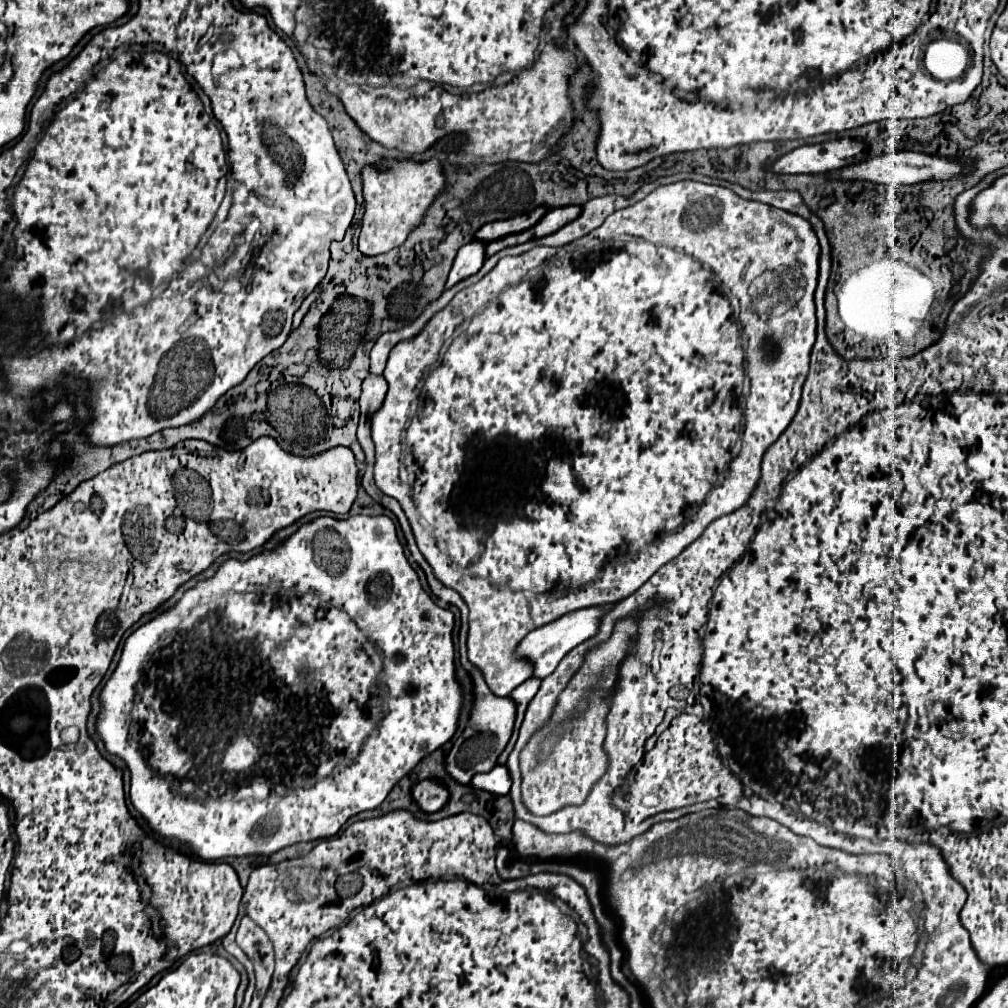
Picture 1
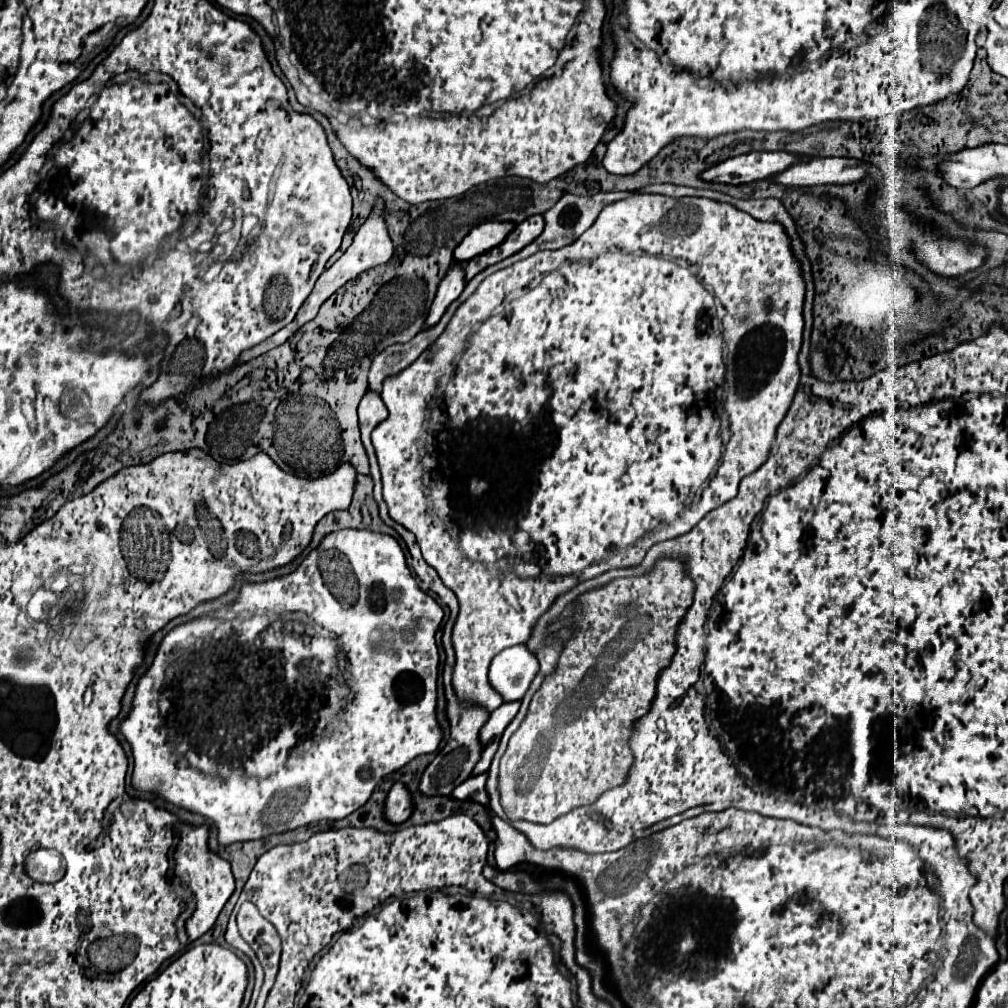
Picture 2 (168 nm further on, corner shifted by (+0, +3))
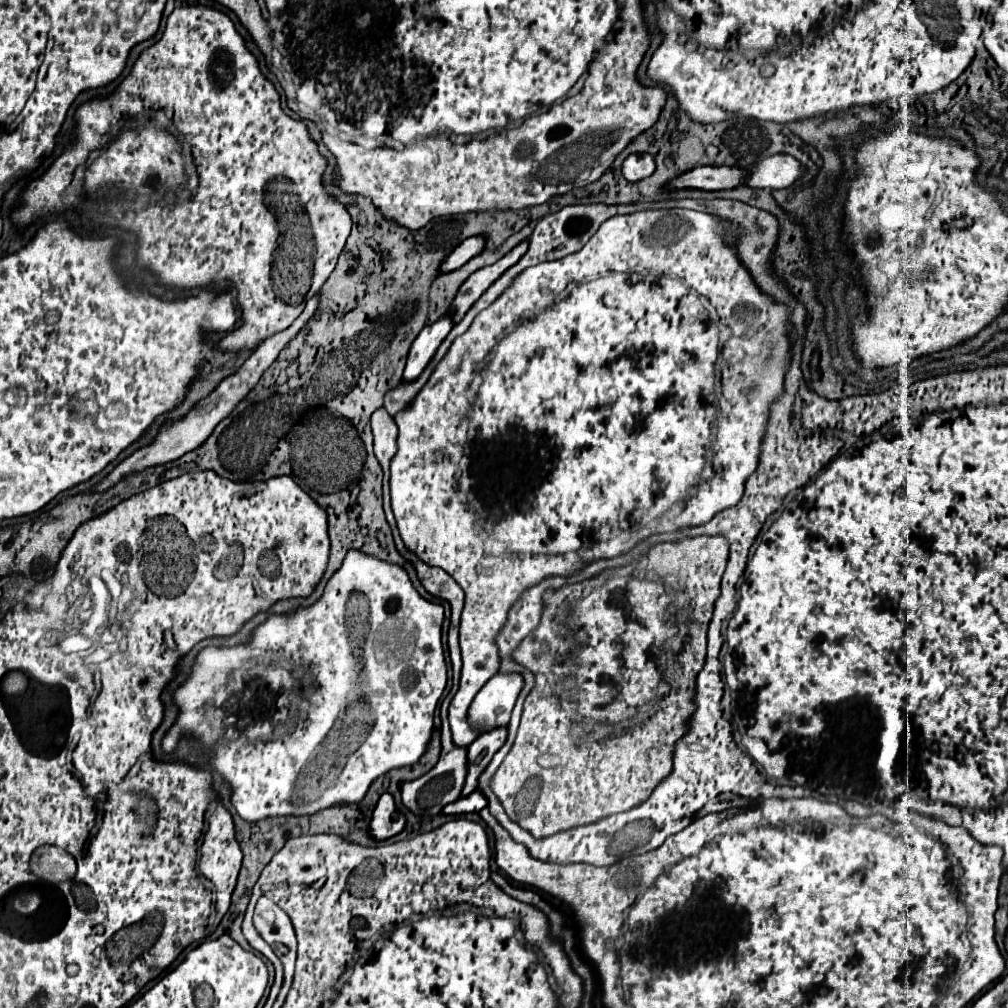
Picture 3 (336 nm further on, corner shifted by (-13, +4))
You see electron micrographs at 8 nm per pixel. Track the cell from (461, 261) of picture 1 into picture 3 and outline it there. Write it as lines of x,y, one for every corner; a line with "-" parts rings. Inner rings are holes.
442,316
438,322
422,328
422,332
412,342
410,352
408,352
408,362
406,362
404,376
402,376
404,382
414,382
424,372
424,368
428,366
428,362
432,360
432,356
436,354
438,346
444,342
452,326
454,324
450,322
450,318

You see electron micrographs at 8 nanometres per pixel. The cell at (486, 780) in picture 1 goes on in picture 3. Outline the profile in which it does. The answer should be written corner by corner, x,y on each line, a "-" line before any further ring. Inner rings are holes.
476,790
466,798
460,798
448,806
444,806
442,814
468,814
468,812
480,812
486,806
486,798

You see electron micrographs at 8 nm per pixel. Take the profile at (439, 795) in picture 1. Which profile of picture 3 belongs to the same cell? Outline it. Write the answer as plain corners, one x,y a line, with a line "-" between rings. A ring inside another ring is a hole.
386,792
380,796
380,800
374,806
372,812
372,820
368,824
368,832
374,840
386,840
396,836
398,832
402,832
406,820
404,814
398,812
398,808
394,806
394,798

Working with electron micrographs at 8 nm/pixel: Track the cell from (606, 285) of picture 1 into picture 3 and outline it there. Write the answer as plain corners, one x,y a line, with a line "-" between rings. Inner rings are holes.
674,208
674,210
644,210
644,212
626,214
626,216
614,216
614,218
606,220
606,222
598,228
598,232
590,238
590,242
588,242
582,250
576,252
576,254
570,254
562,259
554,260
554,262
542,262
542,264
538,264
538,266
534,266
534,268
530,268
530,270
524,270
524,272
514,280
514,284
502,294
502,298
498,298
494,304
490,304
486,310
482,310
482,312
474,318
472,326
470,326
462,336
458,336
458,338
454,340
454,344
450,346
448,354
446,354
444,360
438,364
440,368
436,368
436,370
432,372
430,380
428,380
426,386
420,390
420,394
414,398
414,402
412,402
406,410
402,410
402,412
398,414
398,418
394,418
396,424
398,424
400,434
398,434
398,452
396,452
396,456
392,458
392,464
390,464
390,470
392,470
392,476
390,476
390,492
392,492
392,512
394,512
394,516
396,516
398,530
400,530
400,536
402,536
402,540
404,540
404,546
406,546
410,552
414,552
424,564
428,564
428,566
438,566
438,568
442,568
444,572
448,572
448,574
460,584
460,588
462,588
464,594
466,594
466,604
464,604
464,612
462,612
462,620
460,620
460,638
458,638
458,642
460,642
460,654
462,654
462,680
460,680
460,688
458,688
456,696
454,696
452,702
450,702
450,708
448,708
448,720
450,720
450,730
452,730
452,742
454,742
454,744
458,744
458,746
470,746
470,744
476,740
476,736
478,736
478,734
474,734
472,730
466,730
466,714
464,714
464,710
466,710
466,706
470,706
470,698
474,698
474,694
478,694
478,690
480,690
480,688
496,674
496,670
498,670
498,662
500,662
500,660
498,660
498,650
496,650
496,646
494,646
494,634
498,634
498,630
502,628
502,622
506,622
506,610
510,610
510,606
514,604
514,598
518,598
518,594
522,594
528,586
540,582
540,580
546,578
546,576
556,576
556,574
558,574
558,576
566,576
566,574
572,574
572,572
578,570
578,566
582,566
582,562
590,562
592,558
612,558
612,556
618,556
618,554
630,550
638,540
642,540
642,538
646,538
646,536
650,536
650,534
674,532
674,530
684,528
684,526
698,526
698,524
704,524
704,522
708,522
716,512
734,506
734,504
742,498
744,482
746,482
746,478
748,478
748,476
756,470
756,466
758,466
758,446
760,446
760,442
762,442
762,434
764,434
764,428
766,428
766,414
768,414
766,404
770,404
774,398
778,398
778,394
782,394
784,374
786,374
786,370
788,370
788,360
790,360
790,326
788,326
788,310
786,310
786,306
776,304
772,298
768,298
766,294
762,294
762,292
756,288
756,284
752,282
748,270
738,262
734,250
730,250
730,246
724,242
724,236
720,236
718,230
720,230
722,226
724,226
724,222
718,220
718,218
714,218
712,214
694,212
694,210
682,210
682,208
-
632,254
638,254
638,258
642,258
642,264
640,264
638,272
654,272
654,274
660,274
660,276
674,276
674,278
654,278
654,276
650,276
650,274
648,274
648,278
642,278
642,276
636,274
636,272
634,272
634,274
608,274
608,272
626,272
626,270
620,270
620,268
626,268
628,258
630,258
-
575,286
576,288
570,292
570,296
568,296
566,300
554,302
557,294
560,294
560,292
566,290
568,287
572,289
-
690,288
694,288
694,290
698,292
698,296
704,296
704,298
716,308
715,311
713,310
713,318
719,318
720,316
720,322
726,324
726,326
730,328
730,338
728,338
728,342
722,346
722,358
724,358
724,362
726,362
728,368
720,368
722,396
720,396
720,401
718,403
716,401
719,410
718,414
716,414
716,434
714,434
714,436
712,436
712,430
710,430
710,428
712,428
712,416
710,416
712,398
710,398
710,396
712,396
712,392
714,392
714,378
716,378
714,370
716,370
716,360
718,360
718,354
720,354
720,348
718,348
718,328
716,328
715,323
708,320
708,314
706,314
706,310
704,310
700,298
698,298
698,296
694,294
694,290
690,290
-
534,308
538,308
538,310
542,310
542,312
540,312
534,320
526,320
526,322
518,324
518,326
514,328
514,332
510,332
510,326
514,326
514,324
524,316
526,310
534,310
-
492,348
494,348
494,356
492,356
492,360
490,360
490,362
482,368
482,372
480,372
480,374
482,374
482,386
478,388
478,396
476,396
476,400
473,401
471,397
472,393
470,393
470,386
472,386
474,376
476,376
476,372
478,372
476,366
486,358
486,354
488,354
-
708,450
714,452
714,458
712,458
710,462
712,462
712,466
714,466
714,470
716,470
716,476
714,476
712,480
702,480
702,476
700,476
700,472
702,472
702,468
704,468
704,466
702,466
702,458
704,458
704,454
706,454

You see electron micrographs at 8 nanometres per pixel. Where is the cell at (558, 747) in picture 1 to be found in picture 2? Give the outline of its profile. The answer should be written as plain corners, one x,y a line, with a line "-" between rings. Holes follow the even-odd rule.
663,559
649,575
611,581
601,589
581,595
577,605
563,613
561,623
573,621
577,633
561,653
561,667
557,667
533,695
529,713
511,735
509,747
501,759
499,791
501,805
509,819
545,825
575,807
593,803
603,791
623,783
625,771
629,771
633,763
633,755
627,747
631,735
629,723
649,711
657,671
661,669
661,663
673,655
673,633
691,601
693,581
685,577
681,561

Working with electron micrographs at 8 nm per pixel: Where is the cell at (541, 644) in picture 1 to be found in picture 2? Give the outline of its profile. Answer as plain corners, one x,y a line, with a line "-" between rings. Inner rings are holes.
519,643
501,651
497,659
493,659
489,679
493,679
493,687
497,687
501,695
505,695
505,701
515,701
527,693
537,673
537,655
525,643

